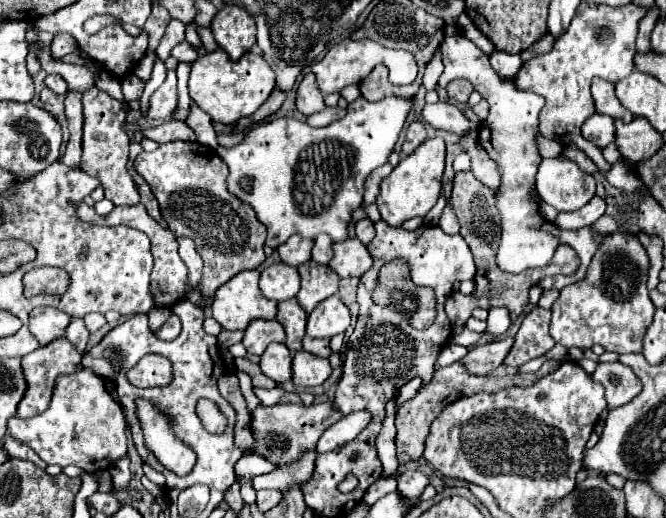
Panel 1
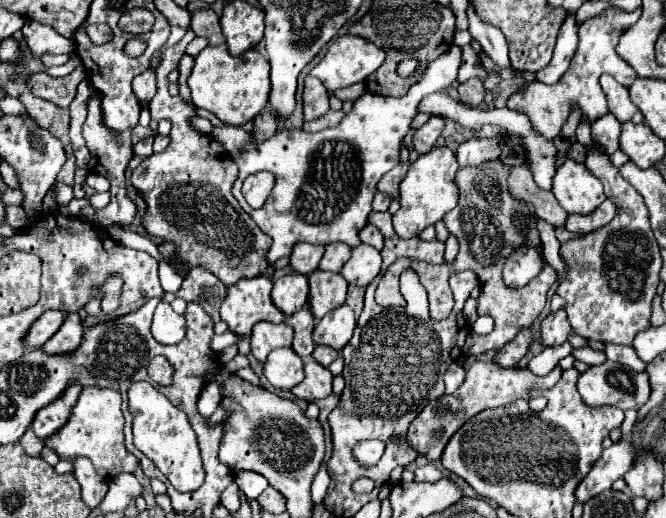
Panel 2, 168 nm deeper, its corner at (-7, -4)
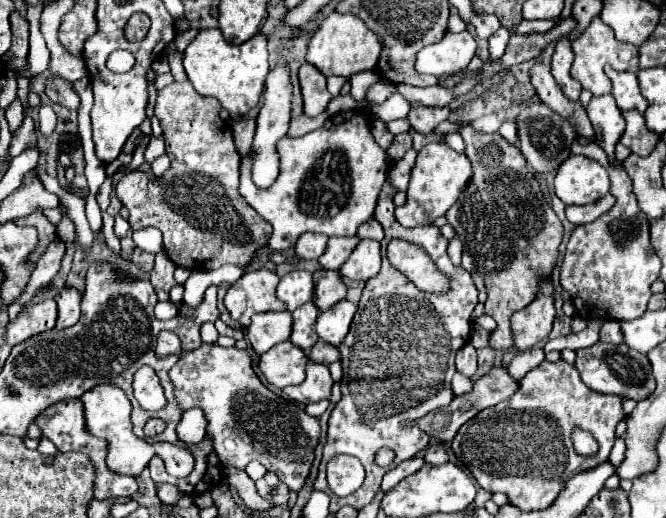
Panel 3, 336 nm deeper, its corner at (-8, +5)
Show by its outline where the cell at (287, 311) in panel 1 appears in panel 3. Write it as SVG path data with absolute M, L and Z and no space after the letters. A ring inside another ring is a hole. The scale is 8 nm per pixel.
M309 301L309 303L301 305L299 309L295 309L291 315L293 315L291 343L295 343L297 347L301 347L307 353L319 339L315 333L315 319L317 319L319 311L313 305L313 301Z

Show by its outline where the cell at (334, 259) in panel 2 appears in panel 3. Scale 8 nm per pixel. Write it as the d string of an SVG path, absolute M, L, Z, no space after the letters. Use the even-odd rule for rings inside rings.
M331 237L329 243L327 243L325 253L319 259L321 267L339 271L339 267L349 259L349 255L353 253L357 243L359 243L357 237Z

